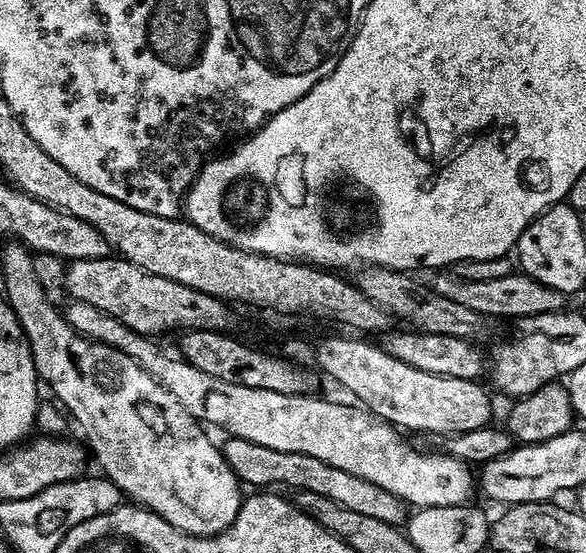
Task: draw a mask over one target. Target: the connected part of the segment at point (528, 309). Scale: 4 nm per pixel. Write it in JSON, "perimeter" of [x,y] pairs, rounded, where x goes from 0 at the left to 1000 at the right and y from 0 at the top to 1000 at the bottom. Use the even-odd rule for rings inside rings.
{"perimeter":[[[776,494],[746,497],[751,499],[741,508],[735,506],[734,512],[739,526],[754,530],[754,537],[768,537],[768,544],[782,544],[782,552],[795,552],[795,559],[809,559],[809,566],[852,573],[855,579],[860,575],[886,580],[891,573],[923,570],[940,562],[961,562],[966,555],[966,535],[957,526],[939,523],[939,515],[925,515],[892,494],[843,501],[838,508],[802,508],[800,505],[787,505]]]}

